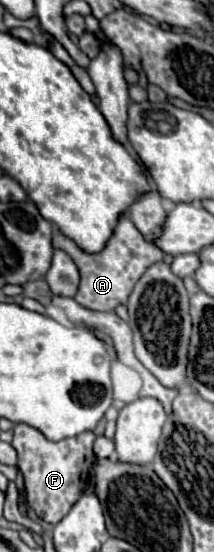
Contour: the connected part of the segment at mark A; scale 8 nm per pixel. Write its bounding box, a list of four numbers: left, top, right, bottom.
[53,216,163,312]

